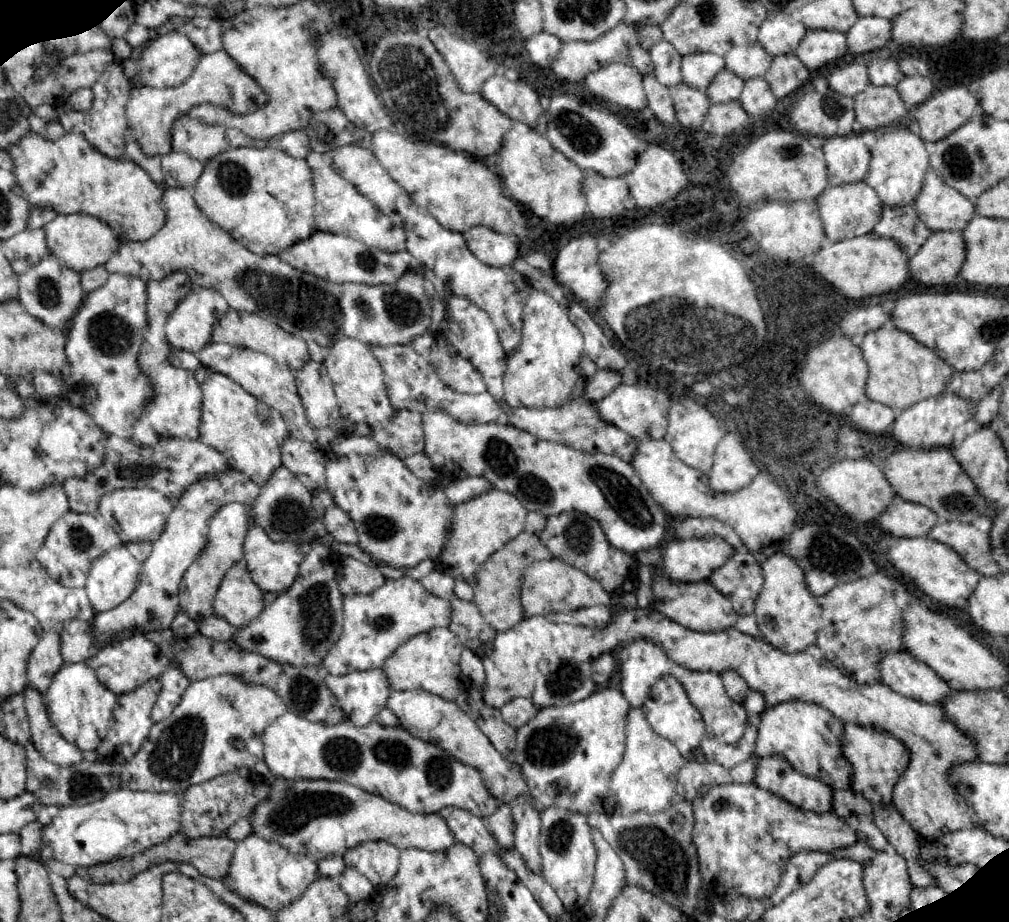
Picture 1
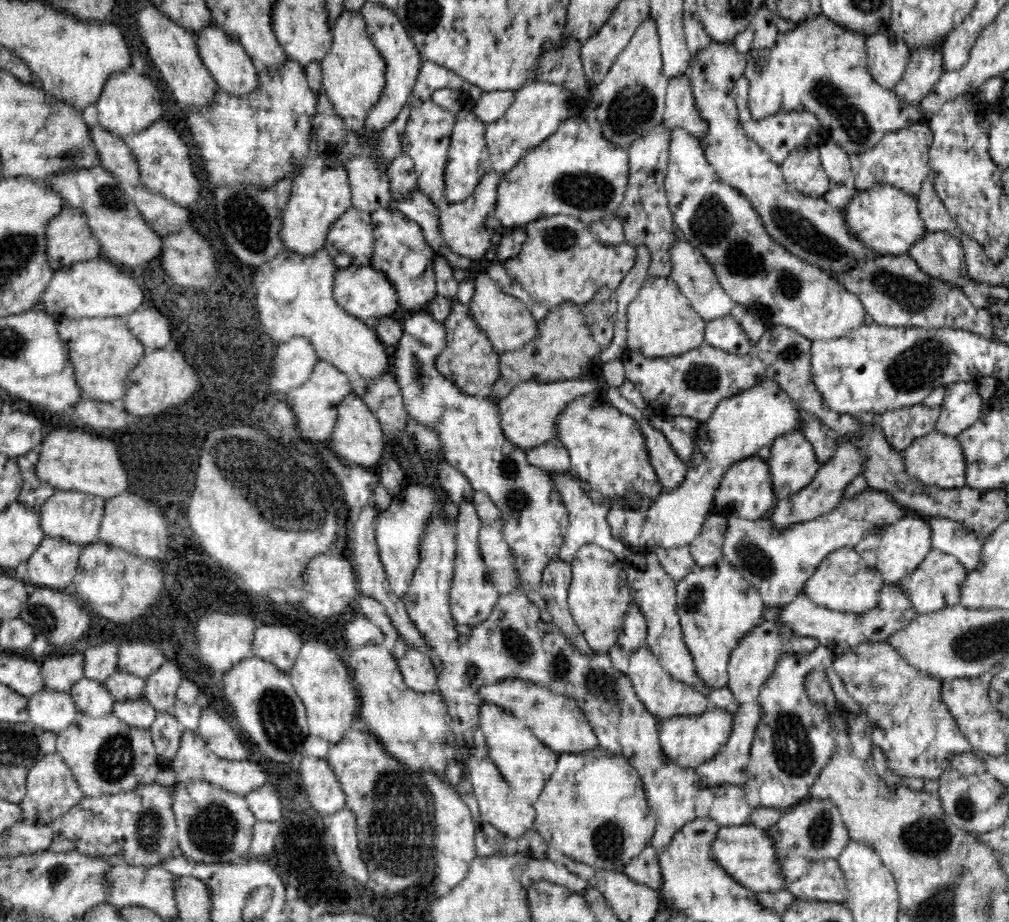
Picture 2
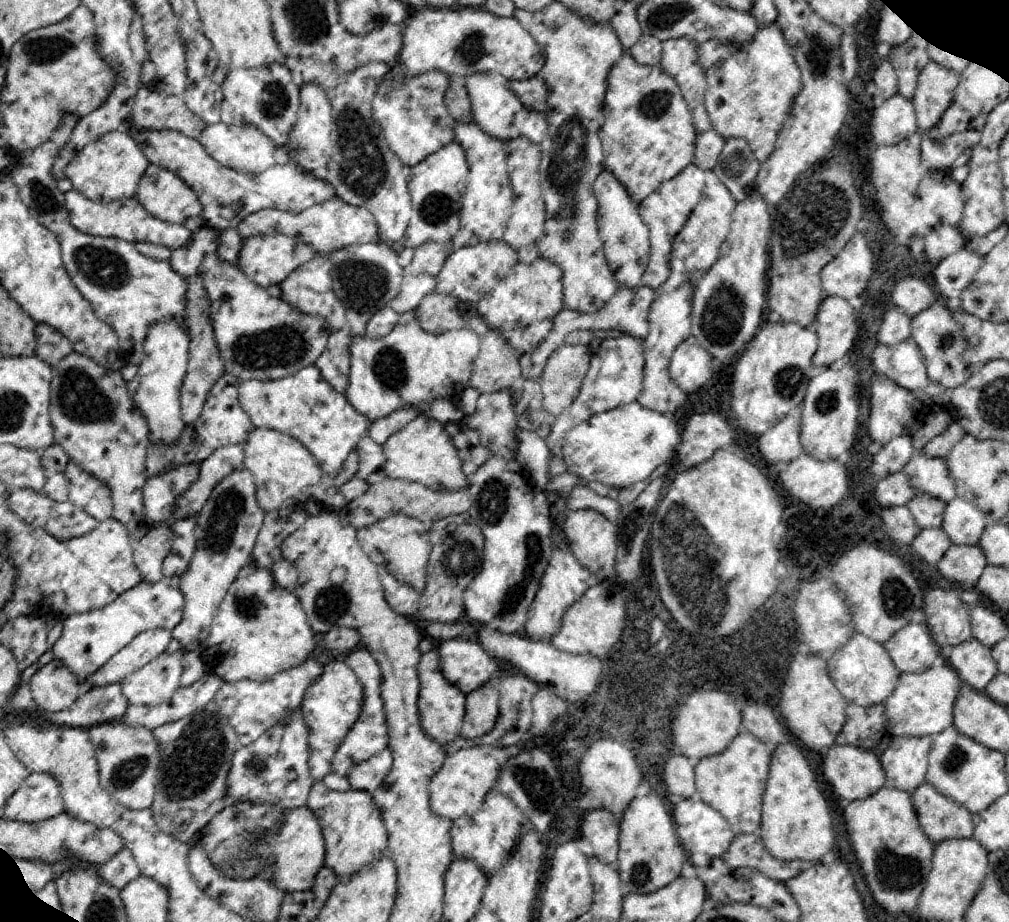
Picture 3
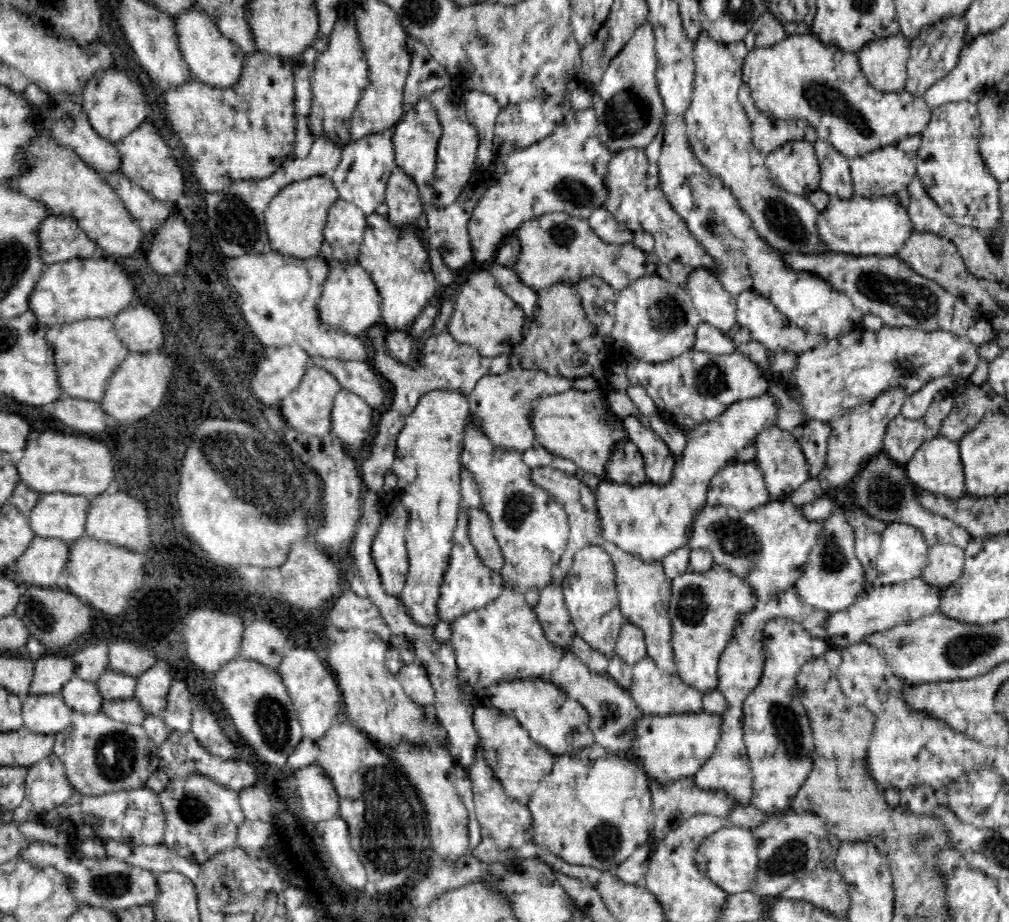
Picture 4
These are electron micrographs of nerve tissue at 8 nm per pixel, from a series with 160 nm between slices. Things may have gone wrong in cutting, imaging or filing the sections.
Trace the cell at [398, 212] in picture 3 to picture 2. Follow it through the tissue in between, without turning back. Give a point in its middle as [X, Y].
[841, 632]

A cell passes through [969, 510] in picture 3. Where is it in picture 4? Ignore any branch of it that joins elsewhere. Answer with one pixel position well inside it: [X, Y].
[83, 697]

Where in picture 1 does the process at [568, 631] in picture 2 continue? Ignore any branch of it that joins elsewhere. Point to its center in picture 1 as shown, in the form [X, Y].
[410, 382]

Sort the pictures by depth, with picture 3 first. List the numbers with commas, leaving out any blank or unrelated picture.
3, 1, 2, 4

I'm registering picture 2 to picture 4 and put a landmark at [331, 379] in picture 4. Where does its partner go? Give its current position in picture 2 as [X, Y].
[331, 379]

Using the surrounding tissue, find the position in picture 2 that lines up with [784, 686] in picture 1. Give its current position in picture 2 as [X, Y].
[365, 131]

